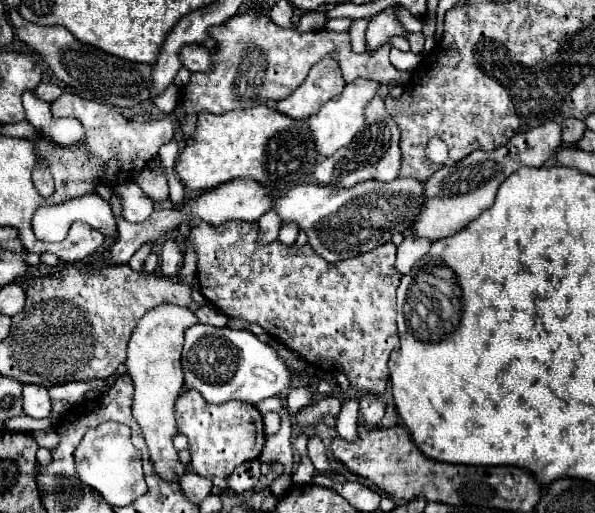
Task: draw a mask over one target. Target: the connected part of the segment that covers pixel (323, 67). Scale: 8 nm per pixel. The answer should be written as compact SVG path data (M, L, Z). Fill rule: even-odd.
M336 54L326 56L310 68L306 80L286 98L278 102L282 114L290 118L308 118L320 110L320 106L340 94L346 82L342 78Z

